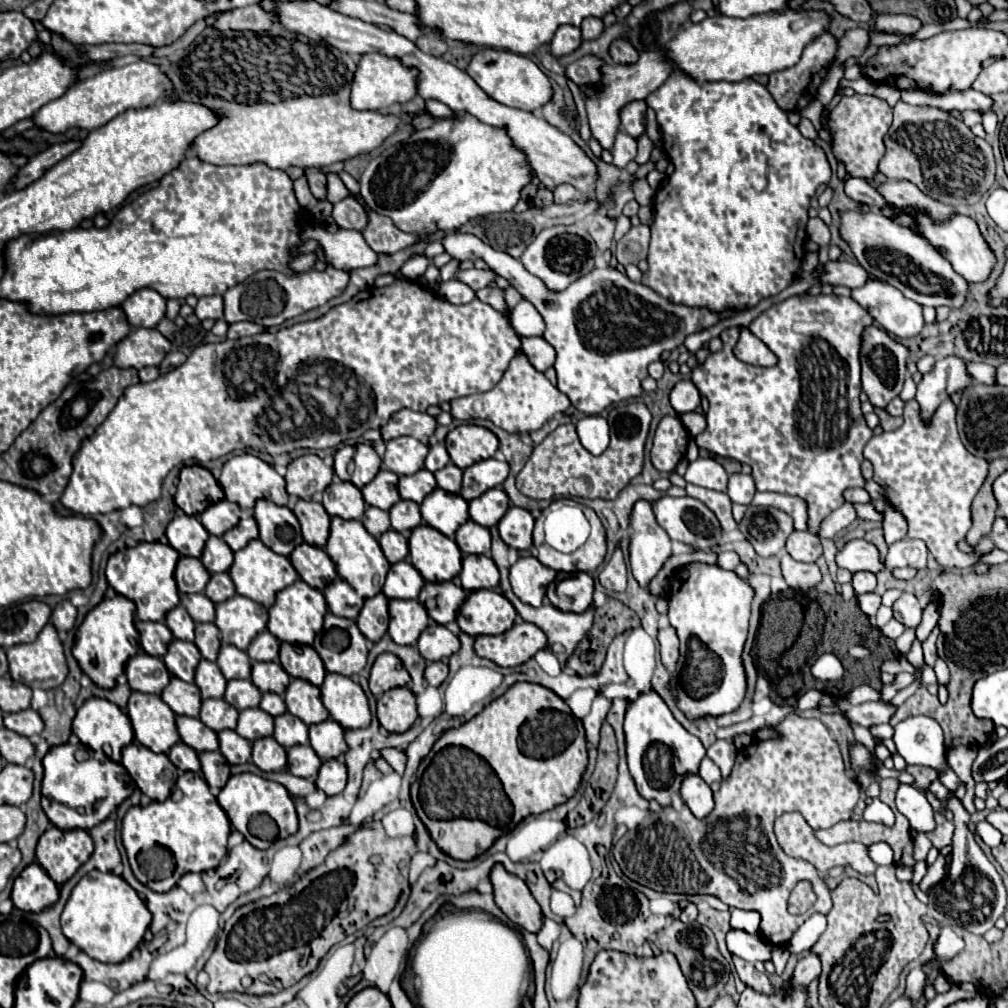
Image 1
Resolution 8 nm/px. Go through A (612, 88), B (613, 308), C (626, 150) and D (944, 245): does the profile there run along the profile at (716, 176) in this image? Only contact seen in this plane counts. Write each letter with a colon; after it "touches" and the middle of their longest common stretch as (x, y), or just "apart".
A: touches (659, 85)
B: touches (682, 304)
C: apart
D: apart

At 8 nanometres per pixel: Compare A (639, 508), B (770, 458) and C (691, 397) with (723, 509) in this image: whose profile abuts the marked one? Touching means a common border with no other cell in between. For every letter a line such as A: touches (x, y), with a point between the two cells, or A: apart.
A: apart
B: apart
C: apart

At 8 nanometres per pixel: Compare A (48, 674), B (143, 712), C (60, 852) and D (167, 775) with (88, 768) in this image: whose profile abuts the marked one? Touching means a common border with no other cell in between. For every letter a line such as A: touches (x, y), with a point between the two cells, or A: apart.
A: apart
B: apart
C: touches (69, 829)
D: touches (128, 772)

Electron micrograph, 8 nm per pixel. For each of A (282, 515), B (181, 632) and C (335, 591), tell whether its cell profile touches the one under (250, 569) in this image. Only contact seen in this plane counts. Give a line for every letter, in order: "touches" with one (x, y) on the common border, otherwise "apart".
A: touches (272, 549)
B: apart
C: apart

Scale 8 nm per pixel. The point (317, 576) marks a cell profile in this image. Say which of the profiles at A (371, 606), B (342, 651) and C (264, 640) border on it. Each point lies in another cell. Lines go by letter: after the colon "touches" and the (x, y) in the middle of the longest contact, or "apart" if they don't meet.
A: apart
B: apart
C: apart

